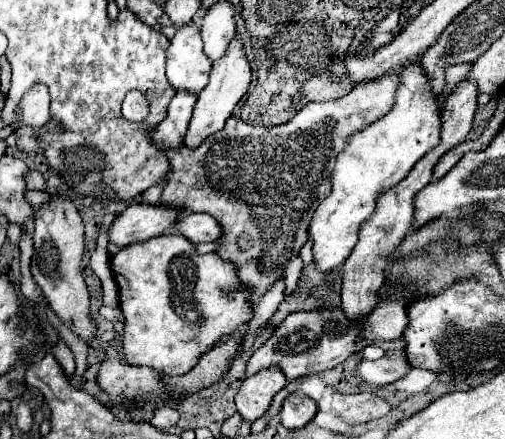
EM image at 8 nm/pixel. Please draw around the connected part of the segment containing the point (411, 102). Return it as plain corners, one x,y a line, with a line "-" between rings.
417,63
403,67
393,109
349,139
347,147
337,157
331,177
331,195
325,197
315,209
309,225
309,237
313,241
313,265
319,273
329,273
343,265
359,239
357,235
361,225
373,215
377,197
403,181
413,165
439,143
439,125
441,115
427,77
423,77

